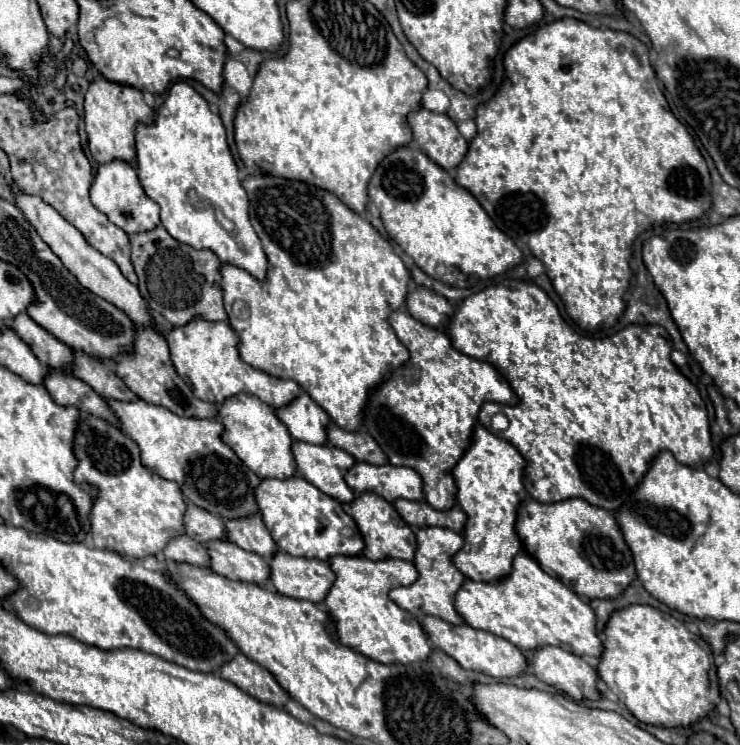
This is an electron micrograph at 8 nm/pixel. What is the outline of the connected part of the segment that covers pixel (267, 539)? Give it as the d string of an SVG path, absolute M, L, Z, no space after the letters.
M260 515L230 519L230 521L224 521L224 527L226 527L228 541L236 543L238 547L242 547L246 551L258 553L264 559L270 559L278 549L274 539L266 531Z

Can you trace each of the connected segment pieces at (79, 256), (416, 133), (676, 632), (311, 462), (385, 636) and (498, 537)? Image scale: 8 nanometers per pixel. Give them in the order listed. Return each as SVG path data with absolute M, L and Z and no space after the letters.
M12 183L10 189L12 189L12 195L16 199L18 209L34 225L34 229L48 243L48 247L62 259L62 263L66 265L66 269L78 279L80 285L84 285L86 289L90 289L98 297L114 303L136 325L150 325L150 315L146 313L146 305L144 305L144 299L138 293L138 287L132 285L120 273L120 269L118 269L118 265L114 265L114 261L110 261L108 257L102 257L102 253L98 253L96 249L90 249L90 245L86 245L86 239L82 237L82 233L78 233L78 229L74 229L74 225L70 225L52 205L46 205L40 197L34 197L34 195L24 193L22 187L18 187L18 183Z
M422 107L408 115L408 123L414 143L442 169L450 171L464 159L468 141L446 113L432 113Z
M628 605L610 615L596 671L642 723L660 727L692 725L706 717L720 699L708 645L690 633L682 621L650 605Z
M296 439L292 441L292 453L296 459L296 471L322 493L338 501L354 499L352 489L344 481L346 469L354 465L352 455L330 443L310 445Z
M334 555L326 563L334 571L336 581L322 603L338 629L336 635L342 645L380 663L398 661L408 665L414 661L424 661L430 655L430 645L420 621L412 617L412 613L400 609L388 597L388 591L392 587L410 585L416 581L418 571L412 561L392 557L382 561L370 561L362 555Z
M476 423L472 443L452 469L456 503L468 515L464 525L464 547L452 555L452 563L472 581L496 581L508 575L512 557L522 551L514 523L520 501L528 497L522 485L524 465L522 455L508 441L492 435L486 427Z

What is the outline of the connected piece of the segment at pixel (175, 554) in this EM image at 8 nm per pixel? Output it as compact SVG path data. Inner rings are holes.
M178 535L170 543L166 543L164 557L174 559L174 561L186 561L186 563L200 565L200 567L208 567L208 555L206 555L204 545L190 539L188 535Z

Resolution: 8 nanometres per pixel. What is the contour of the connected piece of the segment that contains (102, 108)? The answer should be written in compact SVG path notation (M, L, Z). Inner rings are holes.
M98 75L84 95L84 127L88 133L90 153L98 163L108 163L112 159L122 159L130 163L136 157L134 127L138 121L152 123L152 119L154 111L144 103L142 91L136 87L114 83Z

